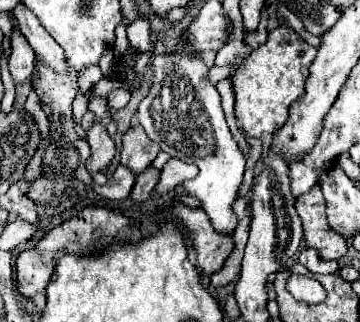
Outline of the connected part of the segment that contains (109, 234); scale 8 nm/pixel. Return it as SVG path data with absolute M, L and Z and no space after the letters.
M86 206L82 212L72 216L70 220L54 226L52 230L46 232L46 236L28 250L22 250L16 258L16 274L18 274L18 290L20 294L32 298L36 292L46 290L50 276L54 272L54 266L60 256L76 252L76 254L90 254L90 252L100 252L108 242L112 240L124 240L124 242L138 242L142 238L142 232L134 220L128 216L104 208L104 206Z

